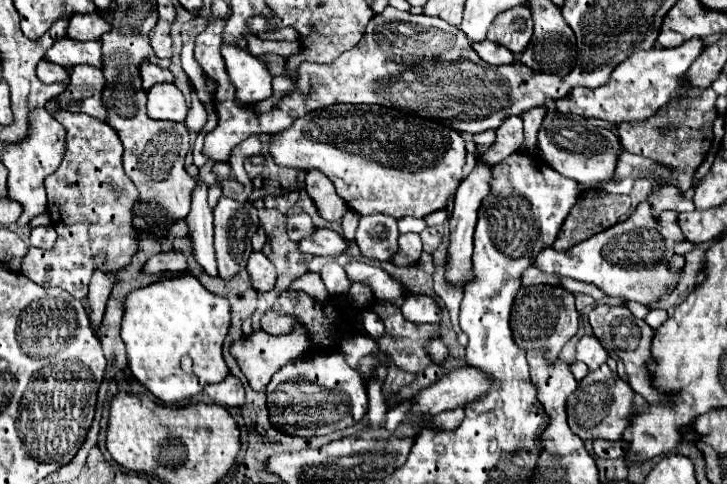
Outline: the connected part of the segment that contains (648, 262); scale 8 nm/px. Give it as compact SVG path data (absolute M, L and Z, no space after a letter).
M646 198L636 206L634 214L628 220L614 224L612 228L572 246L570 250L556 252L554 248L544 248L534 258L534 264L548 274L596 284L604 294L620 298L622 302L634 300L644 306L652 306L660 302L668 290L676 290L682 278L682 270L670 268L674 246L682 240L686 238L682 236L682 228L678 228L678 214L668 210L660 216L654 216L652 204Z

